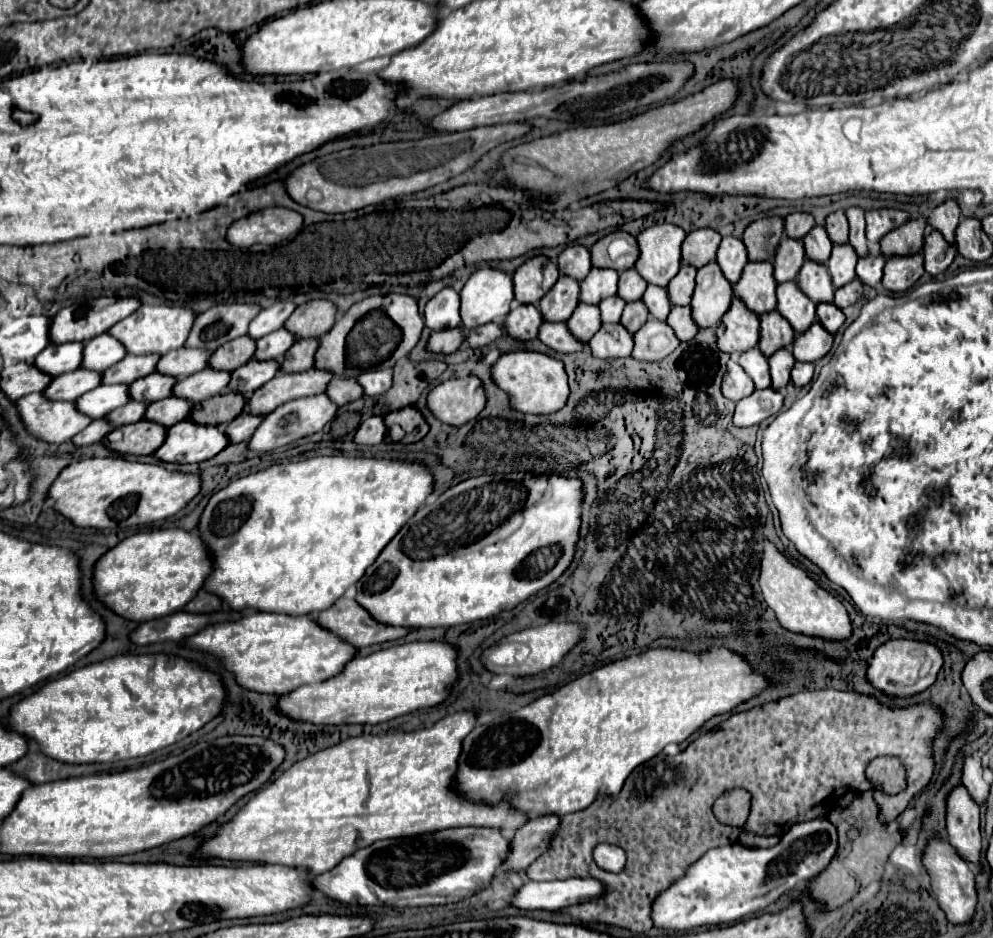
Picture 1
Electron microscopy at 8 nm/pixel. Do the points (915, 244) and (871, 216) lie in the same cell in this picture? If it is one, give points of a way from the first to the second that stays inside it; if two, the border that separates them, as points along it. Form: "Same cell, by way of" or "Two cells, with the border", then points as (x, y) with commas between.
Two cells, with the border (878, 248), (885, 234), (888, 234), (891, 230), (896, 230), (899, 226), (905, 225), (905, 222), (908, 222), (910, 218)

